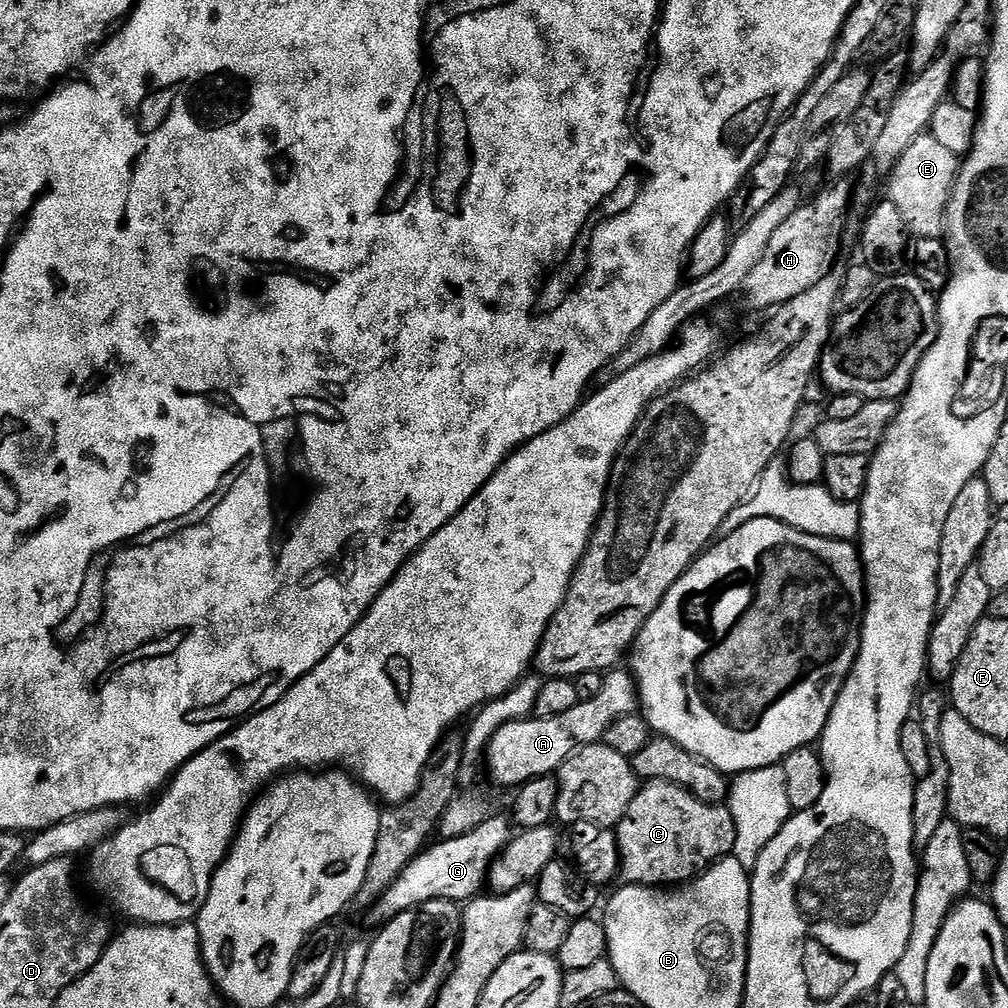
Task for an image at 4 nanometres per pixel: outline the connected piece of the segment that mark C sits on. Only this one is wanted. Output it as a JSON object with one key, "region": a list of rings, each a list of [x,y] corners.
{"region":[[[649,780],[639,785],[634,802],[630,802],[630,806],[626,810],[626,814],[621,818],[620,823],[614,829],[616,833],[616,841],[620,847],[620,871],[619,879],[625,885],[639,884],[642,888],[659,888],[661,886],[679,886],[687,884],[688,881],[696,879],[702,873],[712,867],[717,860],[724,859],[725,856],[732,855],[734,850],[734,838],[736,837],[736,827],[734,826],[734,818],[732,812],[724,804],[707,804],[702,802],[694,794],[690,794],[687,788],[678,786],[674,782],[666,782],[665,780]]]}

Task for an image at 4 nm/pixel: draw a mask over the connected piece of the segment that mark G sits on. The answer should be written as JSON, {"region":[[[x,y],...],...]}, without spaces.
{"region":[[[489,815],[477,828],[462,834],[458,838],[440,840],[424,849],[406,870],[382,894],[382,898],[373,906],[370,919],[376,926],[383,926],[398,914],[402,914],[411,908],[417,908],[422,902],[431,900],[455,900],[457,902],[468,902],[481,895],[486,884],[488,869],[492,861],[499,856],[500,851],[508,845],[508,841],[514,835],[513,825],[509,817]]]}

